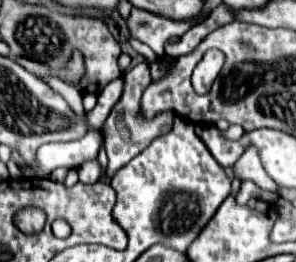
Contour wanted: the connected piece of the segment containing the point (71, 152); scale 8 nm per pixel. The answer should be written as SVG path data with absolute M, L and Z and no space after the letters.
M90 131L84 135L84 139L70 141L70 143L48 143L42 145L36 151L36 177L48 179L50 173L58 167L76 169L80 163L98 157L98 151L102 147L102 135L96 131Z

